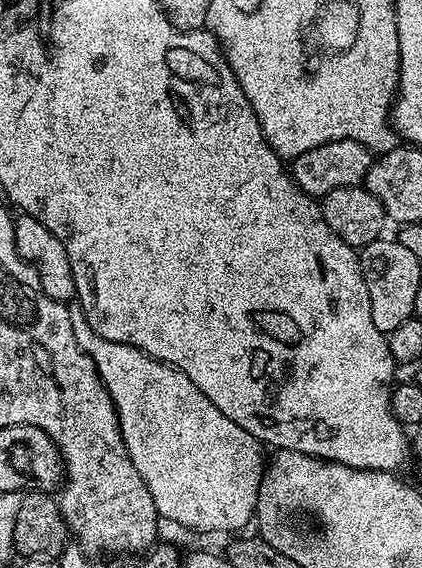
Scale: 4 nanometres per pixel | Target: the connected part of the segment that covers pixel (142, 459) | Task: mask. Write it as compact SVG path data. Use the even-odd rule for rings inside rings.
M77 301L71 302L69 309L72 317L72 329L76 333L76 341L80 341L82 348L92 357L98 375L102 378L102 383L112 397L114 408L118 414L122 440L128 449L128 457L132 457L132 465L136 465L136 473L140 473L140 477L144 477L144 481L148 485L148 493L152 493L152 501L156 505L159 516L165 522L167 519L170 523L179 523L180 526L187 527L190 531L238 531L241 527L248 526L249 523L251 526L258 509L258 494L260 493L260 481L264 470L263 444L254 438L251 431L240 429L240 425L236 425L236 421L224 417L224 413L220 413L220 409L216 409L216 405L212 405L212 401L208 401L208 397L204 397L204 393L200 393L200 389L196 389L196 385L192 385L190 378L179 367L174 367L171 363L161 363L154 356L146 355L140 349L136 349L127 343L113 343L104 337L100 337L88 325L88 321L82 312L82 306Z

